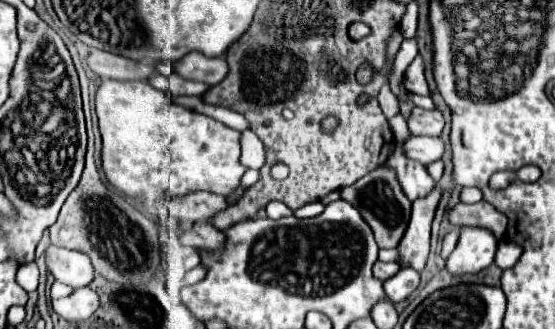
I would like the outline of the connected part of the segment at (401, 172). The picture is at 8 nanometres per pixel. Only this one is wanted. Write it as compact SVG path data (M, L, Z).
M397 140L395 150L393 150L393 154L389 156L387 162L397 172L397 178L403 186L403 192L409 196L411 202L417 200L417 198L427 196L433 190L435 180L427 172L427 166L417 162L417 160L407 158L405 152L403 152L403 142L401 140Z

